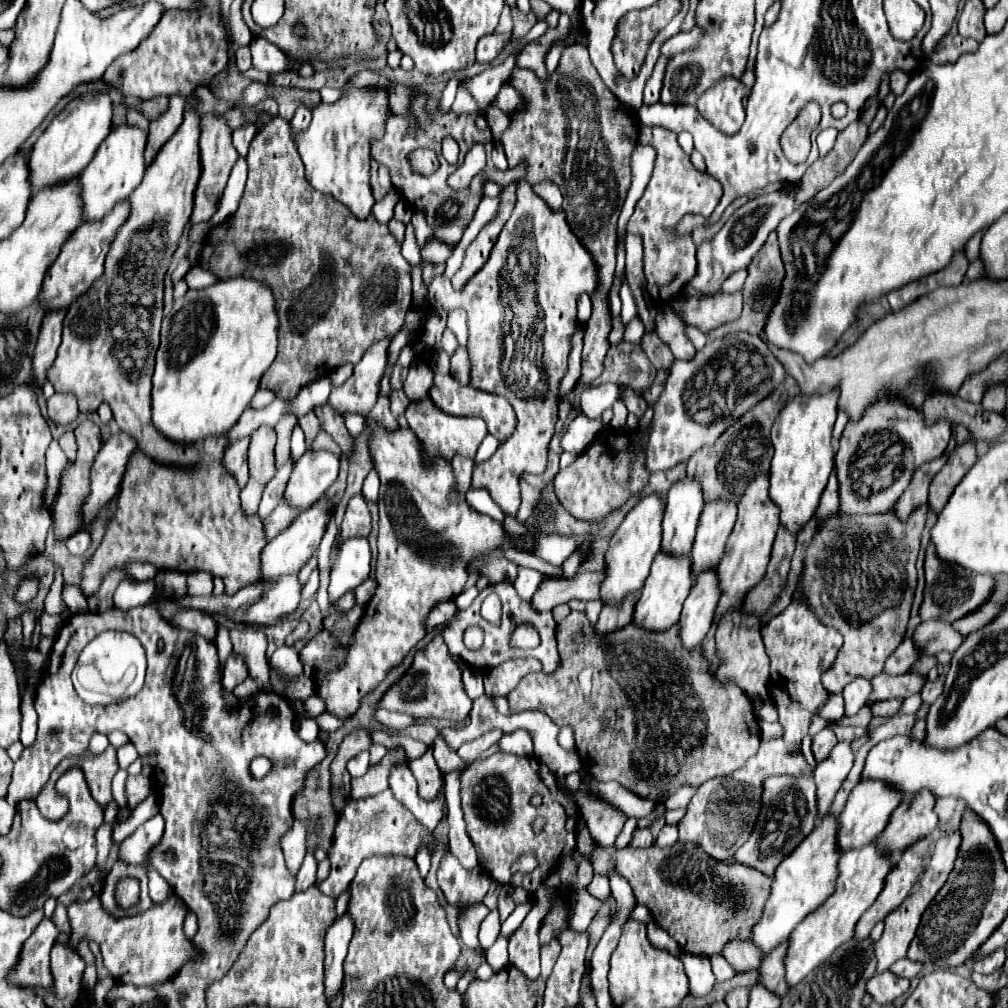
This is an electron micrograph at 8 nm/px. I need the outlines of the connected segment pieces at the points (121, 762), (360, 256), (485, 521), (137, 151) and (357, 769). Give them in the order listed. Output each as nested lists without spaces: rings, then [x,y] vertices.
[[[132,744],[118,748],[118,766],[120,766],[120,768],[126,770],[136,758],[138,758],[138,752],[136,752],[136,748],[134,748]]]
[[[280,116],[274,118],[270,124],[266,124],[256,138],[250,144],[248,150],[248,182],[246,182],[246,190],[244,196],[240,200],[238,210],[222,224],[214,226],[208,236],[204,238],[204,246],[200,252],[200,260],[198,264],[212,272],[216,278],[230,278],[230,276],[242,276],[242,278],[254,278],[258,282],[262,282],[264,286],[268,286],[272,290],[272,294],[276,296],[276,312],[278,312],[278,356],[272,362],[272,366],[266,370],[266,374],[262,376],[260,386],[266,388],[274,388],[276,394],[280,398],[292,398],[298,394],[298,390],[308,384],[310,380],[316,380],[318,376],[326,376],[330,374],[334,368],[350,362],[350,364],[358,364],[362,354],[378,340],[382,338],[392,338],[404,324],[406,312],[410,310],[410,300],[412,300],[412,282],[410,282],[410,264],[404,260],[404,256],[400,254],[400,244],[398,240],[388,232],[386,224],[380,224],[372,214],[364,220],[356,218],[354,214],[350,214],[350,210],[346,210],[346,206],[342,206],[340,202],[336,202],[334,198],[326,196],[326,194],[318,194],[314,188],[310,188],[310,184],[304,178],[304,166],[300,160],[300,154],[296,152],[296,146],[290,138],[290,128],[288,122],[282,120]]]
[[[378,424],[372,430],[370,450],[372,450],[374,466],[382,480],[380,496],[378,496],[380,534],[378,534],[378,560],[376,560],[376,582],[378,582],[376,594],[372,596],[360,618],[360,624],[352,636],[352,644],[340,648],[340,652],[344,654],[342,660],[336,658],[338,648],[328,630],[320,630],[300,650],[302,664],[310,664],[314,670],[320,670],[320,666],[330,664],[328,672],[322,672],[318,674],[318,678],[312,680],[316,694],[326,702],[326,710],[340,720],[354,714],[360,698],[368,690],[372,690],[392,666],[400,664],[404,656],[410,652],[410,648],[424,638],[426,630],[422,630],[422,622],[426,622],[426,614],[430,614],[430,610],[438,602],[452,600],[464,590],[464,584],[468,580],[466,568],[470,560],[498,550],[506,536],[502,522],[496,522],[490,516],[476,512],[466,500],[458,498],[458,488],[456,488],[458,480],[454,476],[450,462],[442,462],[442,458],[434,458],[434,462],[428,464],[426,458],[422,458],[422,442],[418,442],[418,438],[409,428],[399,427],[396,430],[386,431]]]
[[[130,124],[114,128],[108,138],[96,150],[92,162],[82,170],[78,182],[82,184],[82,222],[96,222],[106,216],[112,206],[126,200],[130,192],[140,184],[146,164],[144,164],[146,134]]]
[[[364,750],[364,752],[360,752],[356,758],[352,758],[352,760],[348,762],[348,772],[350,772],[350,776],[356,778],[356,776],[366,774],[368,764],[370,764],[370,760],[368,760],[368,752]]]

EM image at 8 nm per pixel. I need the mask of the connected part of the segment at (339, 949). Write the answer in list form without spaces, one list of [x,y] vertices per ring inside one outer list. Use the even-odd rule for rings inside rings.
[[[348,914],[338,918],[330,930],[326,932],[326,978],[324,978],[324,988],[326,988],[326,1000],[332,1002],[340,990],[342,990],[342,962],[346,958],[348,942],[352,938],[352,920]]]

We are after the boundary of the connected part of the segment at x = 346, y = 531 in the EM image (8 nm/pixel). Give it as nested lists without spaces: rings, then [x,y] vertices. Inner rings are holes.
[[[358,494],[350,500],[350,504],[346,508],[346,514],[344,514],[344,520],[342,520],[342,526],[340,526],[340,536],[338,536],[336,550],[346,538],[356,538],[356,536],[366,538],[370,534],[370,530],[372,530],[370,512],[368,512],[366,500]]]

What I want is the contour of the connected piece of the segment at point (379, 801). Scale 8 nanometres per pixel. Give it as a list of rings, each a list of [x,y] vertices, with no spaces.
[[[384,790],[382,794],[350,800],[344,808],[340,820],[334,828],[332,846],[328,850],[331,870],[328,878],[322,882],[320,890],[332,898],[342,894],[350,880],[354,878],[360,862],[374,854],[404,854],[404,856],[416,856],[416,848],[426,842],[430,846],[430,832],[418,824],[414,816],[394,798],[392,790]]]

